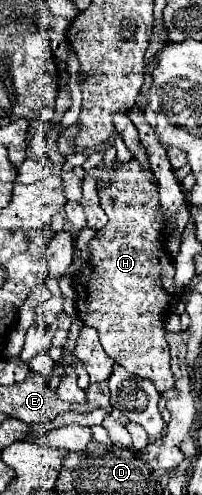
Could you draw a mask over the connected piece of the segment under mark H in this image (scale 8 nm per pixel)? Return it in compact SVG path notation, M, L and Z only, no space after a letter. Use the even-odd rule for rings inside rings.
M134 158L124 162L114 172L114 184L98 192L100 204L108 214L108 224L98 230L98 234L88 242L88 266L72 276L72 286L76 290L76 312L78 318L98 330L102 348L106 354L130 374L148 378L154 382L158 392L166 392L174 388L174 374L170 370L170 348L166 344L166 328L164 318L168 318L176 304L184 298L186 290L174 286L174 264L164 246L166 218L160 212L158 186L154 182L154 174L144 170L142 164Z

